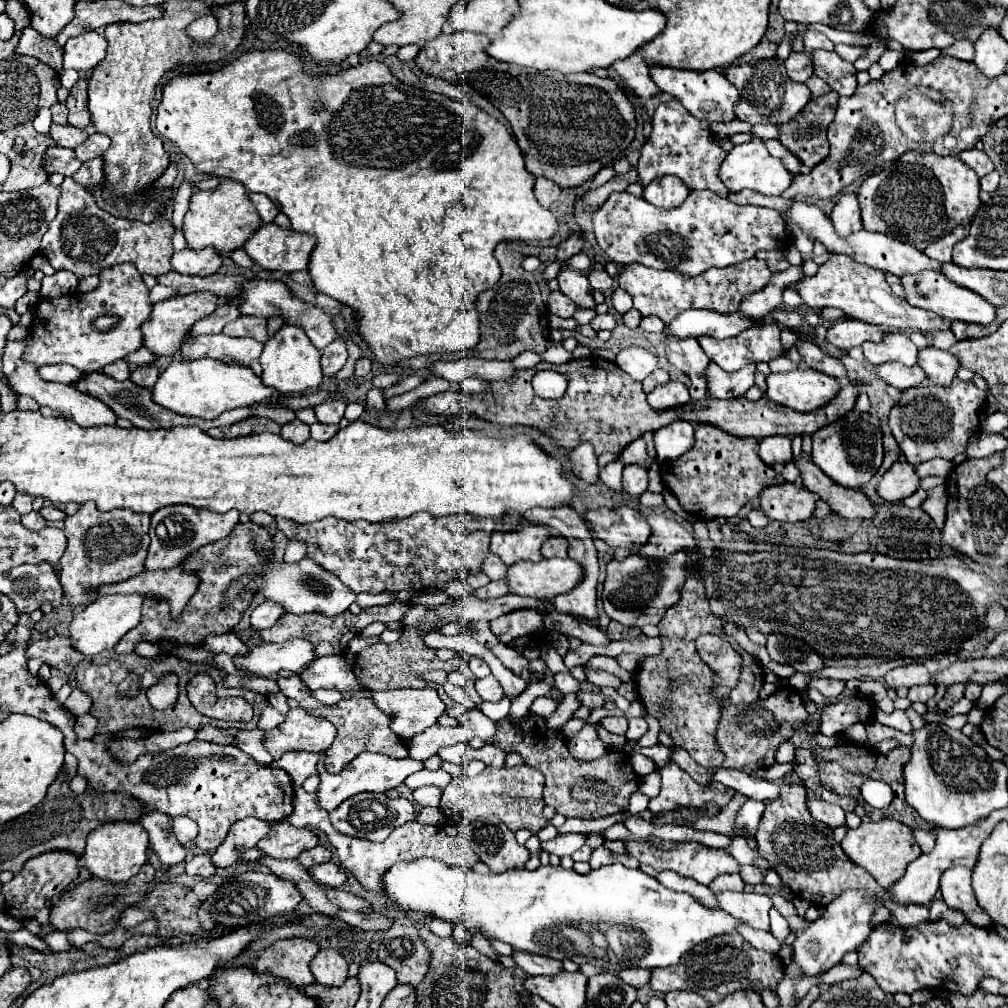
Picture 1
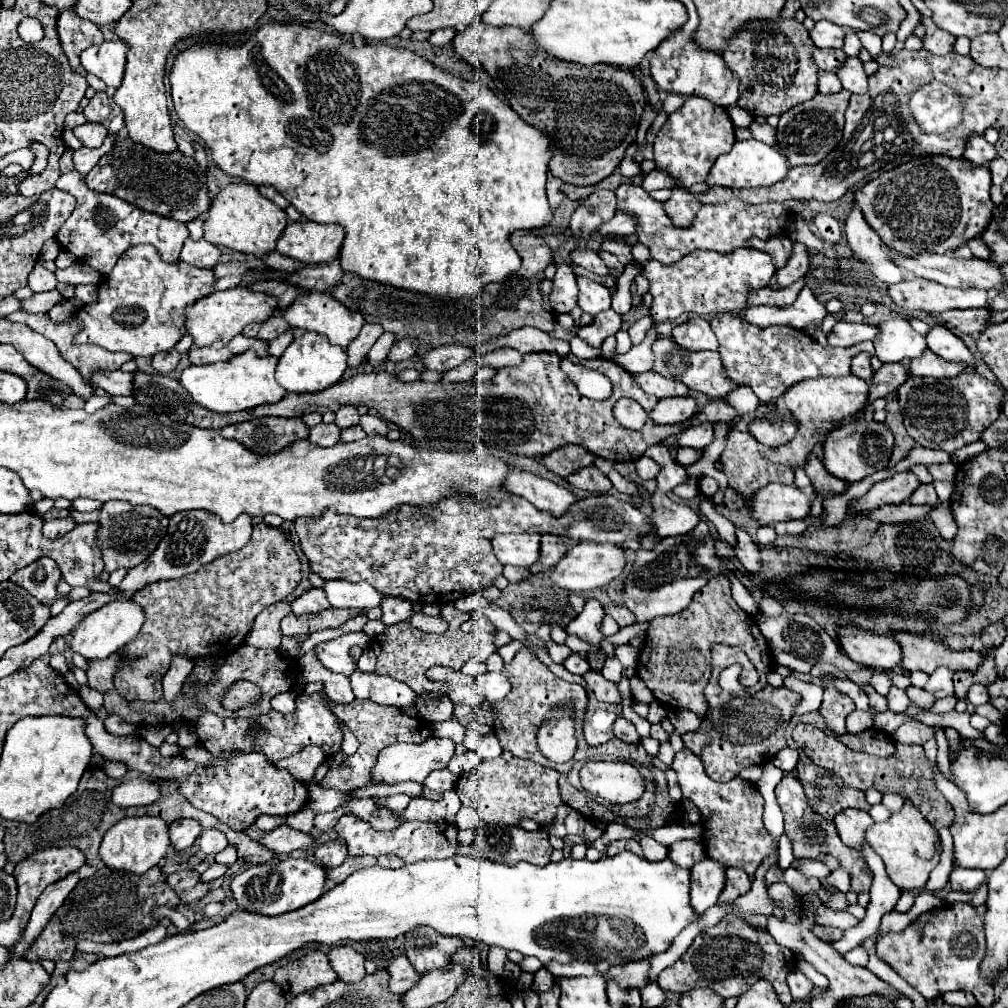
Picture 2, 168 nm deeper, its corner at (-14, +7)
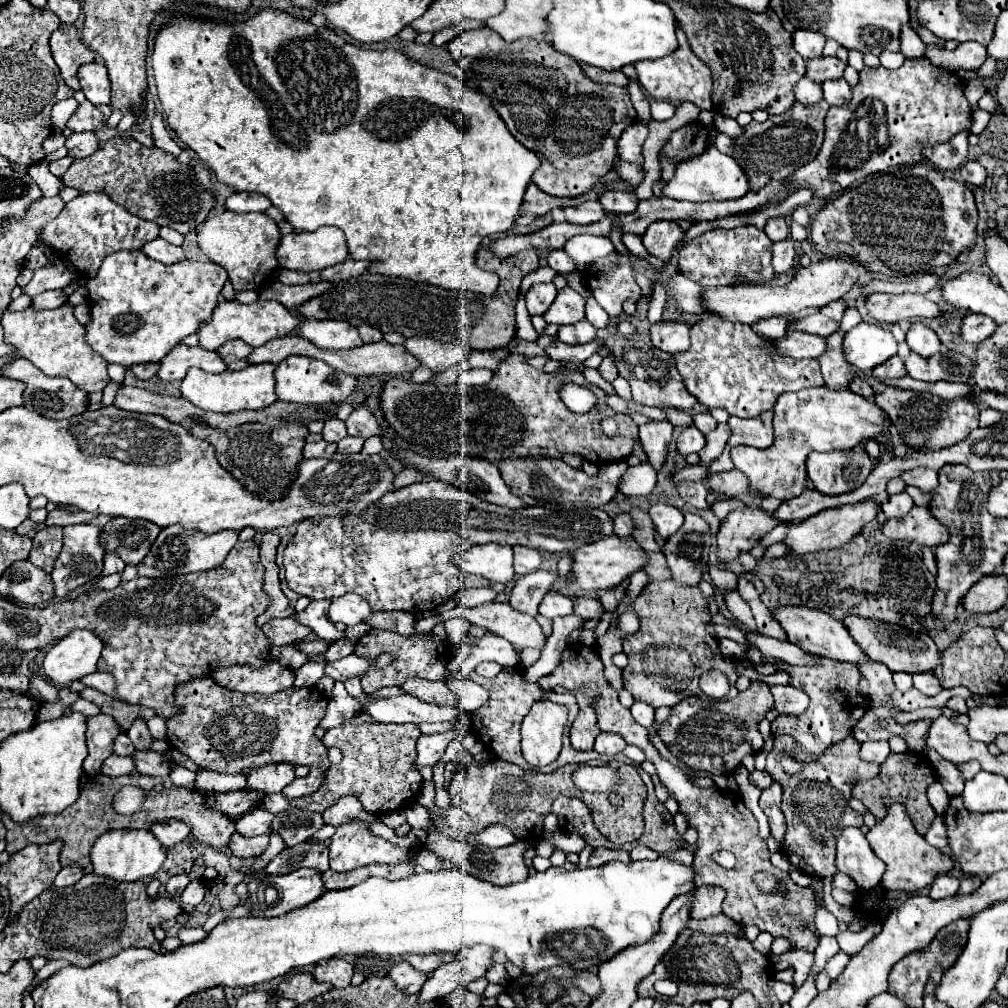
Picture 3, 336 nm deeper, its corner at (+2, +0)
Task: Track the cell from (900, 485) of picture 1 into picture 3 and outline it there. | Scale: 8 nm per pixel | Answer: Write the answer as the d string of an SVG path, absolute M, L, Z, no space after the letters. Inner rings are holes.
M874 498L856 502L856 504L838 506L838 508L828 508L828 510L822 510L810 518L806 518L800 524L792 524L784 542L790 546L790 554L796 554L796 556L802 556L808 552L818 552L818 550L832 550L832 548L838 548L838 546L844 546L846 542L850 542L878 514L880 514L880 504Z

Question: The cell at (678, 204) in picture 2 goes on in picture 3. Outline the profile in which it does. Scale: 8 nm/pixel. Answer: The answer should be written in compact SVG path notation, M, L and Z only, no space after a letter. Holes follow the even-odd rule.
M656 220L646 228L646 232L642 236L642 242L652 256L668 262L674 246L680 242L682 236L684 236L684 230L680 228L678 222Z

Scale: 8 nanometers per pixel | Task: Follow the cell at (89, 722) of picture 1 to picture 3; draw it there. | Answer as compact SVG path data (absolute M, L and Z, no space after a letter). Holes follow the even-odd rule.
M124 732L116 736L116 740L114 740L114 754L118 754L118 756L130 756L134 750L136 748L132 746L130 738Z

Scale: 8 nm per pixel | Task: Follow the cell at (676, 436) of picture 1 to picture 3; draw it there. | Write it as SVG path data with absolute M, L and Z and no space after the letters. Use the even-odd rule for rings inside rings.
M688 426L688 428L684 428L682 430L682 434L680 434L680 438L678 438L678 452L682 454L682 456L686 456L686 454L692 454L692 452L700 452L702 448L704 448L704 434L698 430L698 428L694 428L694 426Z

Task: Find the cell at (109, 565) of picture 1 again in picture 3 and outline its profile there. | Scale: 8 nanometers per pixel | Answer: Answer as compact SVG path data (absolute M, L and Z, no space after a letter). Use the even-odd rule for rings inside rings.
M112 518L100 534L104 552L112 552L124 560L124 564L138 564L150 550L152 542L160 534L160 528L148 520Z

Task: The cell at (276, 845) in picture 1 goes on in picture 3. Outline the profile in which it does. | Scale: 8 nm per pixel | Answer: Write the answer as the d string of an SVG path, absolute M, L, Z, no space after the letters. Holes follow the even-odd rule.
M238 832L232 834L230 838L230 850L234 856L240 858L256 858L268 848L268 836L256 836L256 838L244 838Z

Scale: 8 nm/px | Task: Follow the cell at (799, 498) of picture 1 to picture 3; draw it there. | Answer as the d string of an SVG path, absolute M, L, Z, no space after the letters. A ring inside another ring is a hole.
M760 506L730 512L718 530L718 562L730 562L742 550L752 550L760 538L778 524L780 520Z

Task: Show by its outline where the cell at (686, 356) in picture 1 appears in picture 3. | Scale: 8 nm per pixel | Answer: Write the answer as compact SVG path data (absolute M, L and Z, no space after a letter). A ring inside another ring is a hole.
M664 320L650 326L650 336L656 348L670 354L680 354L690 348L690 328L674 320Z

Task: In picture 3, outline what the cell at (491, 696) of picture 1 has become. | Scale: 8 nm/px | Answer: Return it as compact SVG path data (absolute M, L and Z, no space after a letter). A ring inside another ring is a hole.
M450 680L448 686L456 694L460 708L466 712L474 712L488 702L488 690L474 680Z

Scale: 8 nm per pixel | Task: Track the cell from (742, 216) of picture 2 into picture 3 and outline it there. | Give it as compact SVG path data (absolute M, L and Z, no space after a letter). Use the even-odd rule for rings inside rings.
M608 190L600 196L600 204L606 212L611 213L632 213L636 210L639 200L634 194Z

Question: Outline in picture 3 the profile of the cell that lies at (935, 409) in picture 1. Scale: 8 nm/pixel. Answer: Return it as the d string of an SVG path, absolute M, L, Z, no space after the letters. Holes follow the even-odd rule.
M874 382L874 400L888 414L894 430L902 438L904 444L916 450L940 450L952 446L968 436L970 430L978 428L980 404L970 400L942 400L930 392L914 392L884 386L882 382Z

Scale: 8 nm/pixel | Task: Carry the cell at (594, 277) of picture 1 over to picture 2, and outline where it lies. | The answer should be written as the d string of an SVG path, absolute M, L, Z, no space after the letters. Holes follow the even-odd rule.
M578 247L572 251L572 263L574 265L580 265L596 275L608 275L608 267L604 265L604 261L598 257L598 253L594 253L592 249L586 249L586 247Z

